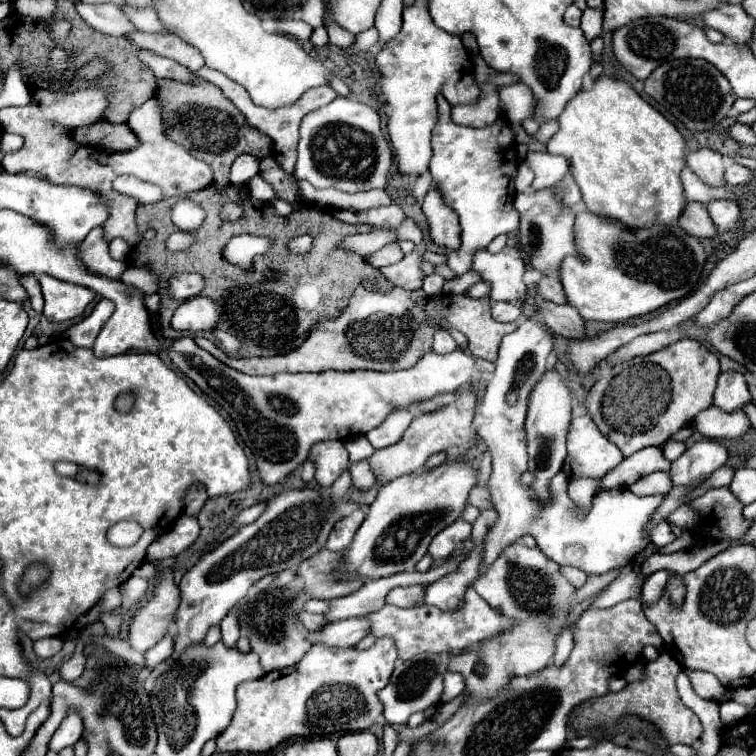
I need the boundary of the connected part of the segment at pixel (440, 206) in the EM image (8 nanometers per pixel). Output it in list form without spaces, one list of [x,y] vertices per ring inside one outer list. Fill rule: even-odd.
[[[431,189],[427,193],[427,197],[423,201],[423,213],[427,217],[433,243],[437,243],[439,247],[447,247],[451,251],[457,251],[461,245],[461,225],[459,225],[455,211],[451,211],[443,203],[439,191]]]

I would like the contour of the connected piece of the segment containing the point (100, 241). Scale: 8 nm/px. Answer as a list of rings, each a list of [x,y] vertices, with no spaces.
[[[95,227],[93,231],[89,231],[89,235],[79,243],[77,259],[83,263],[87,271],[99,277],[121,279],[123,275],[123,263],[115,261],[109,255],[109,247],[107,247],[107,241],[103,239],[101,227]]]

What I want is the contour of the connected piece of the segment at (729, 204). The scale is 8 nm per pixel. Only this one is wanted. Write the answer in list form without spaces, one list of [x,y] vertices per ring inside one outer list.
[[[719,199],[719,201],[711,201],[707,205],[709,215],[713,219],[713,223],[721,229],[721,231],[729,231],[735,227],[737,217],[739,217],[739,209],[737,203],[731,199]]]

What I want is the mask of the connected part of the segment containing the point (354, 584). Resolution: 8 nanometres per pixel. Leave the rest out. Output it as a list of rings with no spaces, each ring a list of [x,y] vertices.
[[[323,549],[319,551],[319,555],[313,555],[295,569],[297,577],[303,579],[305,595],[315,599],[333,599],[357,591],[363,585],[359,583],[359,579],[351,579],[351,583],[331,583],[331,579],[327,579],[327,571],[331,571],[331,563],[335,563],[339,555],[341,553],[331,553]]]

